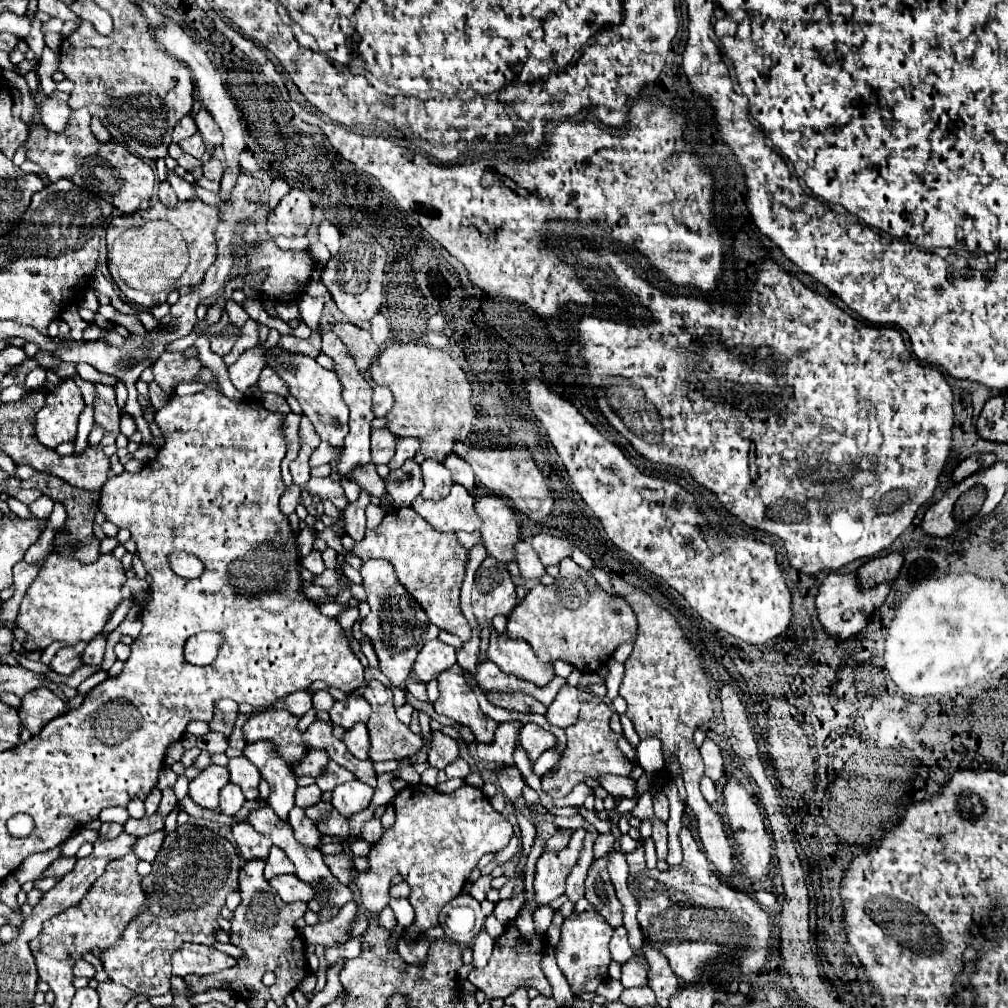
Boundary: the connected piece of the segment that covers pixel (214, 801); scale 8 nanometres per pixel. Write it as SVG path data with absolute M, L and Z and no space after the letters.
M211 765L189 785L189 797L203 809L215 811L219 807L219 791L229 783L225 767Z

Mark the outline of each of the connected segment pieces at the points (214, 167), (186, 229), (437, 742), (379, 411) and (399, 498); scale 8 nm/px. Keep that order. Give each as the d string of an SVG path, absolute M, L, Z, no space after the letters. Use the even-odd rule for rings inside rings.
M211 157L207 163L202 166L203 175L210 174L210 176L215 177L207 177L207 179L213 179L213 181L221 181L221 177L223 177L223 163L219 161L219 159L215 159L215 157Z
M195 199L179 201L173 209L155 203L155 219L147 217L141 227L107 227L107 265L121 295L133 305L151 309L165 303L171 291L201 283L217 255L217 225L219 209Z
M431 731L431 749L427 753L427 763L431 767L445 769L457 757L459 757L459 747L449 735L441 731Z
M375 386L373 389L373 412L377 417L384 417L393 407L393 395L387 387Z
M409 459L403 467L391 471L387 479L387 489L393 499L393 507L409 507L415 495L421 493L421 469Z

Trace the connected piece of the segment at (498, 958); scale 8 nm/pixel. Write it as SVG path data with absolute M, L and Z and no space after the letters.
M531 903L523 909L523 913L517 915L517 919L507 925L505 933L495 941L495 949L493 955L487 963L487 967L483 969L473 969L469 975L469 981L481 989L485 993L485 1001L489 1003L491 999L505 999L507 995L511 995L517 987L535 987L541 991L541 995L551 995L551 985L543 975L541 969L541 957L545 951L545 943L547 937L545 935L537 935L535 933L535 925L533 925L533 913L535 913L537 905Z

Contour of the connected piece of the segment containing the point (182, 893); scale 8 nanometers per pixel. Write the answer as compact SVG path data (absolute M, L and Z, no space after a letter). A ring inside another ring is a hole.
M189 823L177 827L173 835L167 835L163 841L163 847L153 861L153 871L141 879L141 887L147 895L147 909L143 909L129 925L127 931L123 931L123 943L115 943L115 947L109 947L107 951L101 951L99 961L101 967L107 971L109 979L129 987L137 995L165 995L171 991L171 955L181 947L185 941L201 943L201 945L213 945L215 935L213 929L217 929L217 915L221 907L225 905L225 897L231 891L239 889L239 855L237 849L221 835L203 829L193 827Z

